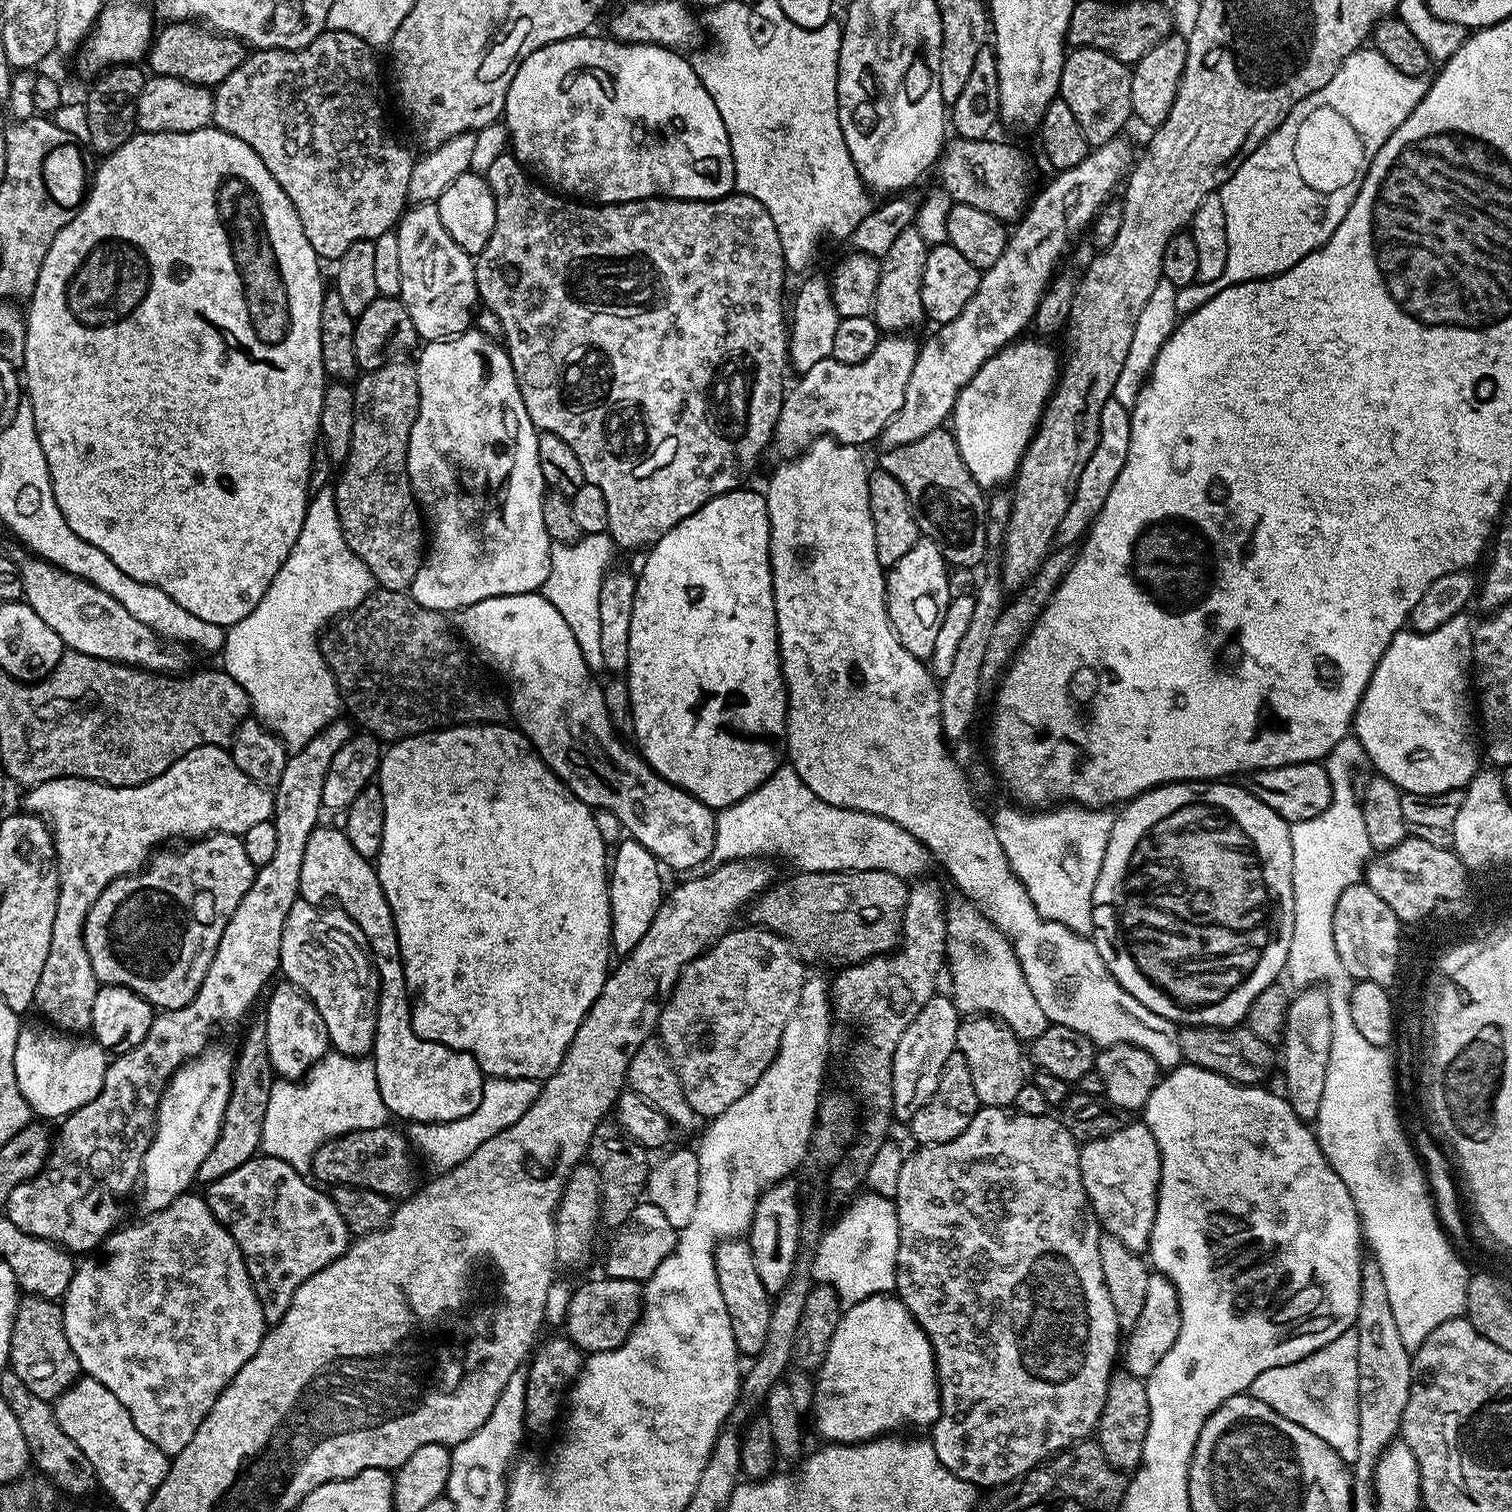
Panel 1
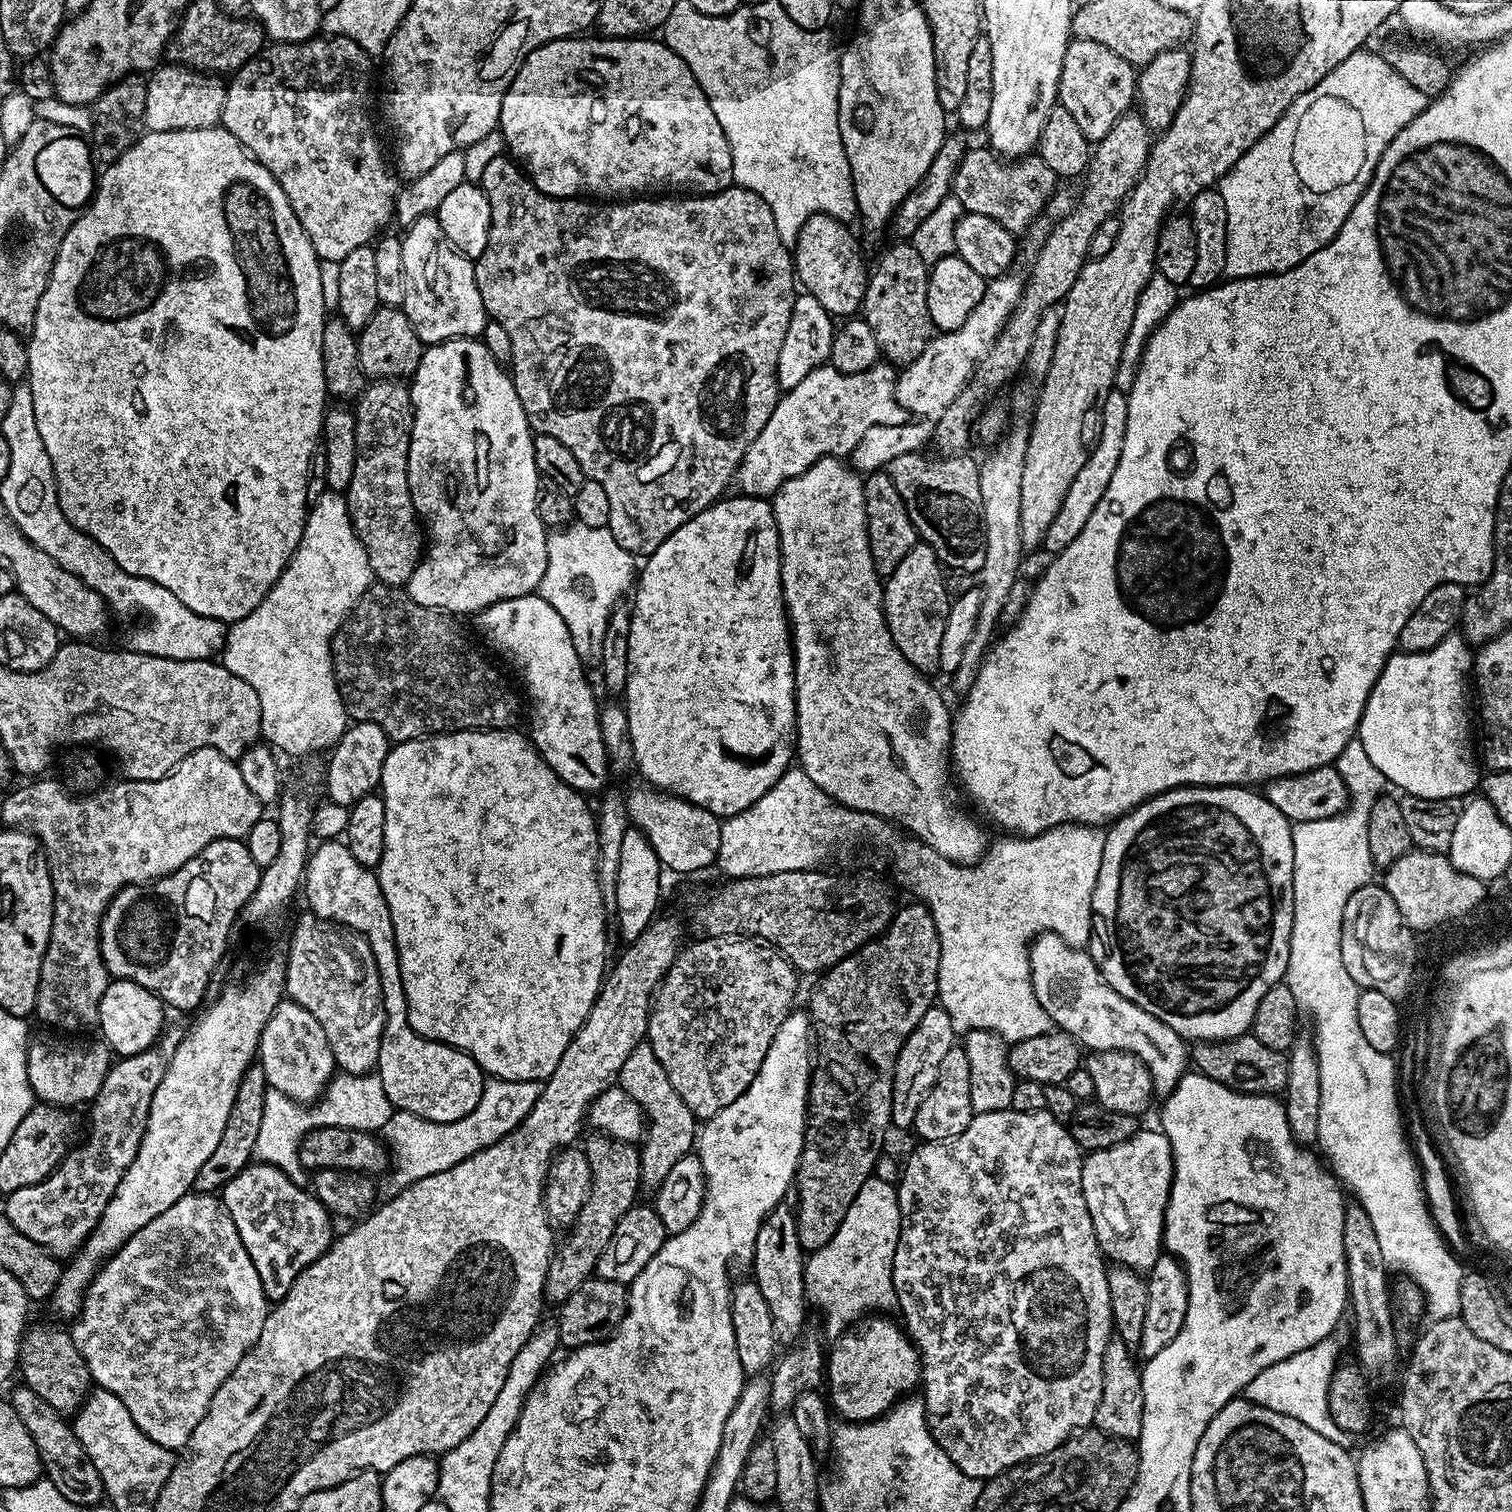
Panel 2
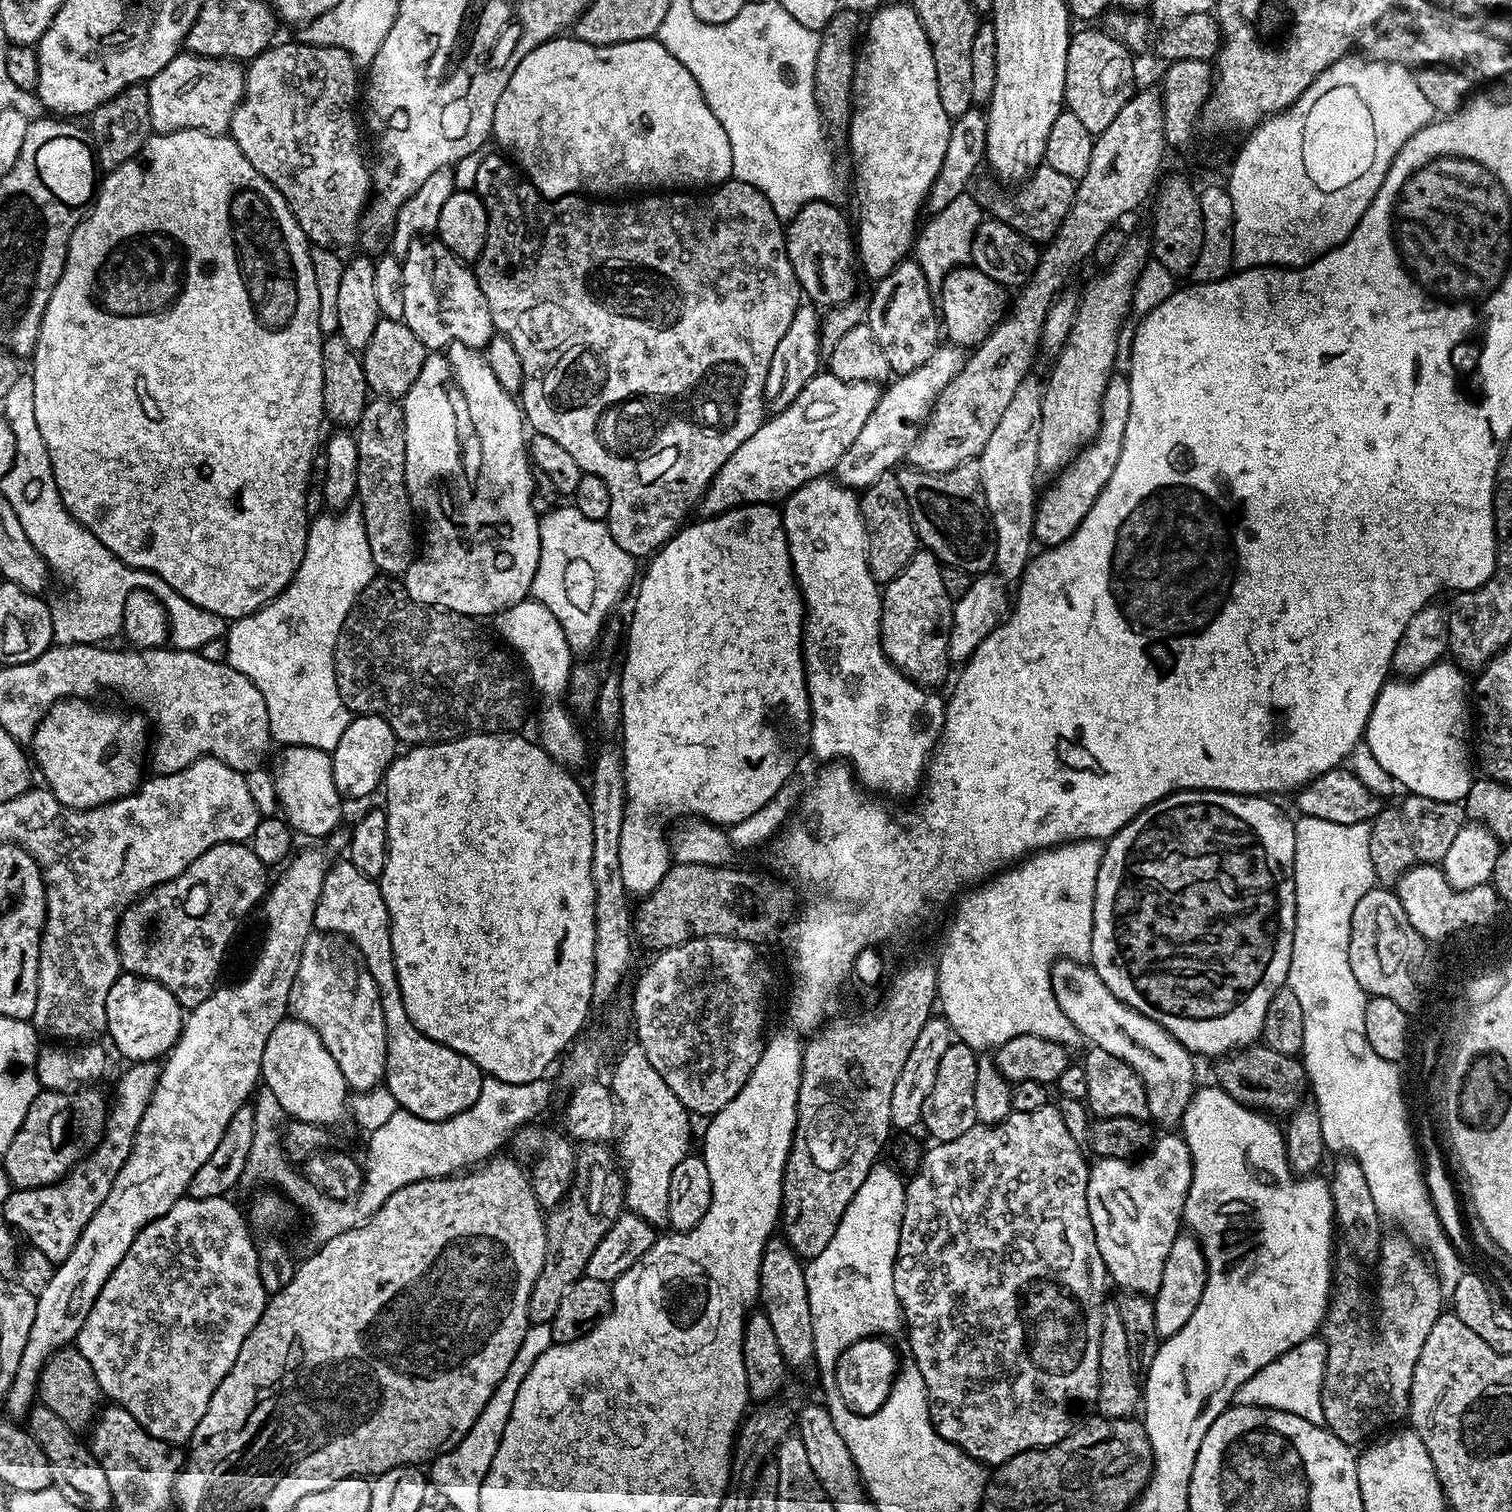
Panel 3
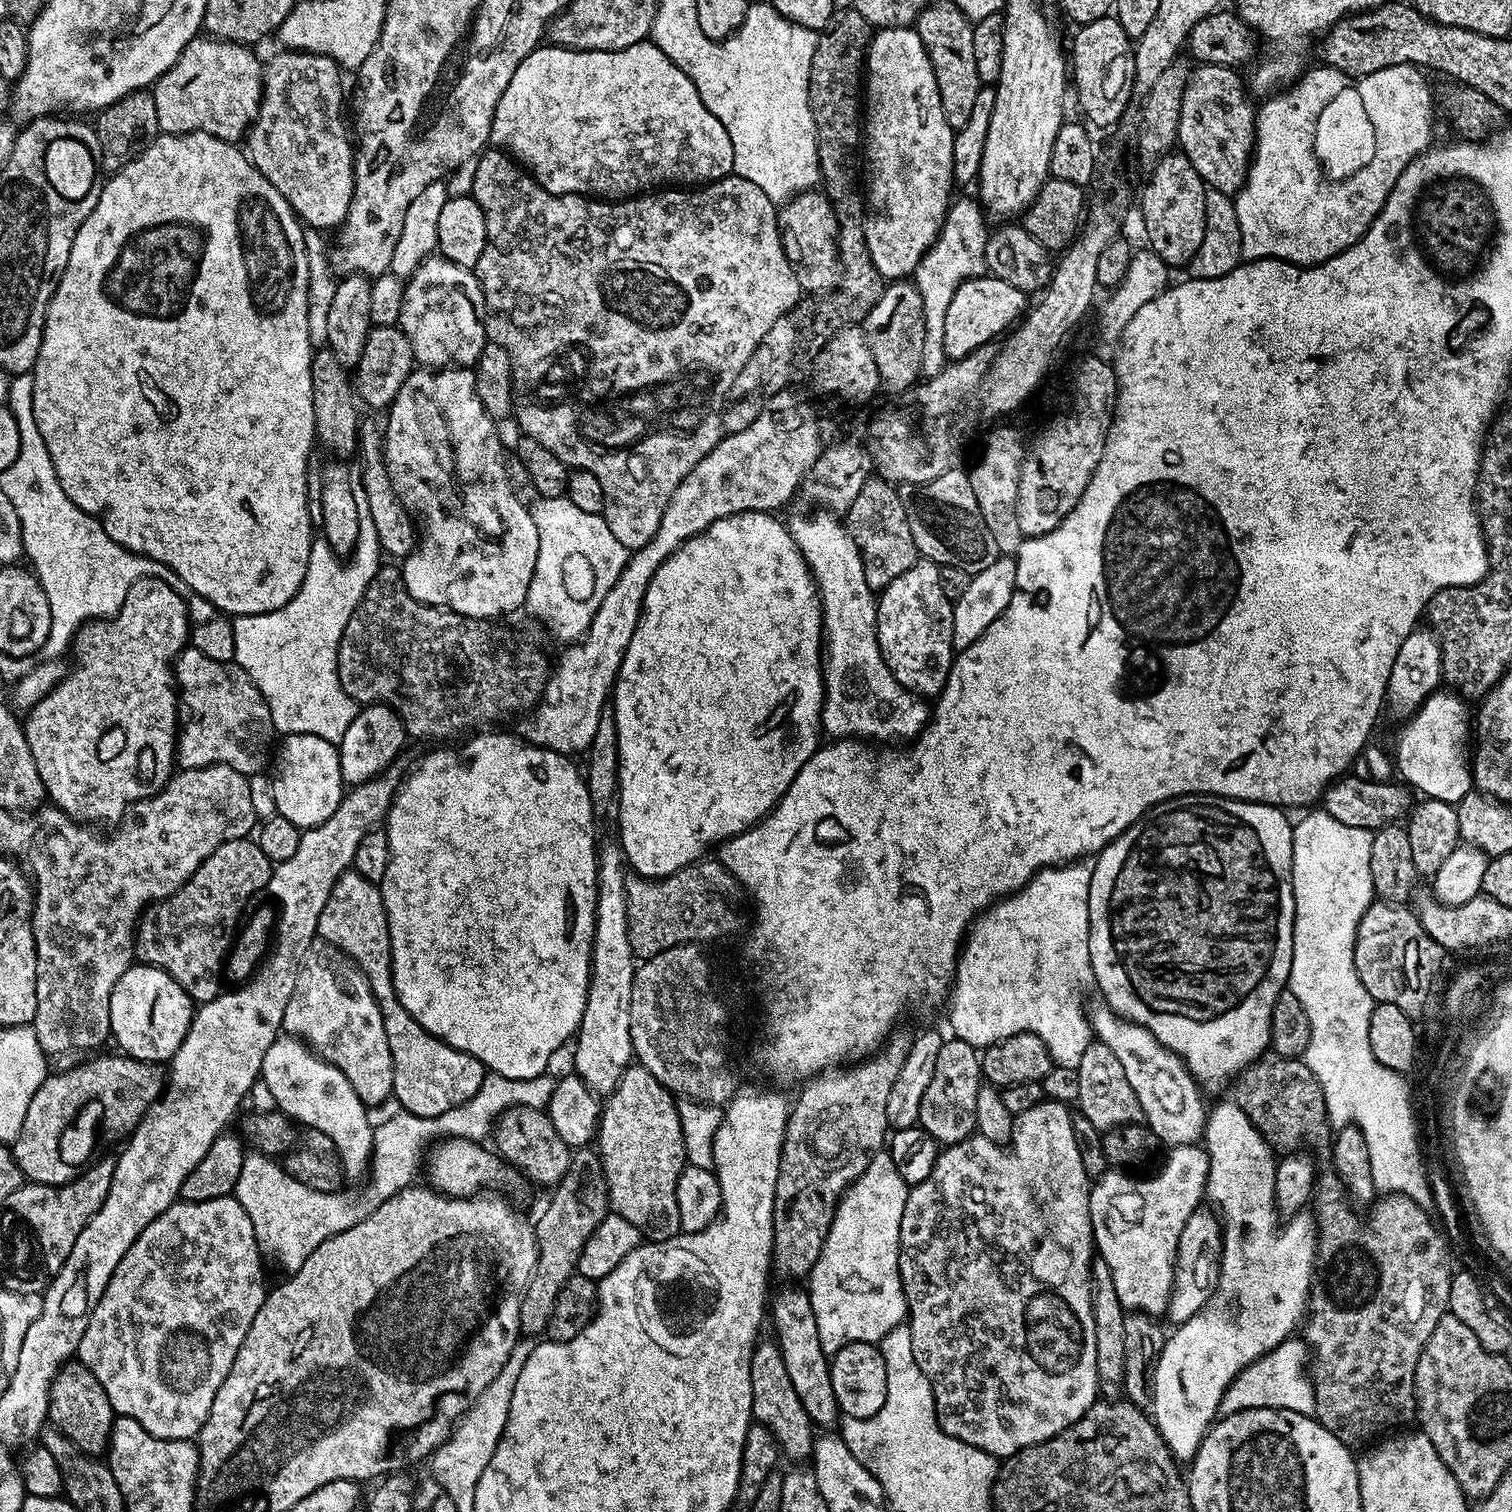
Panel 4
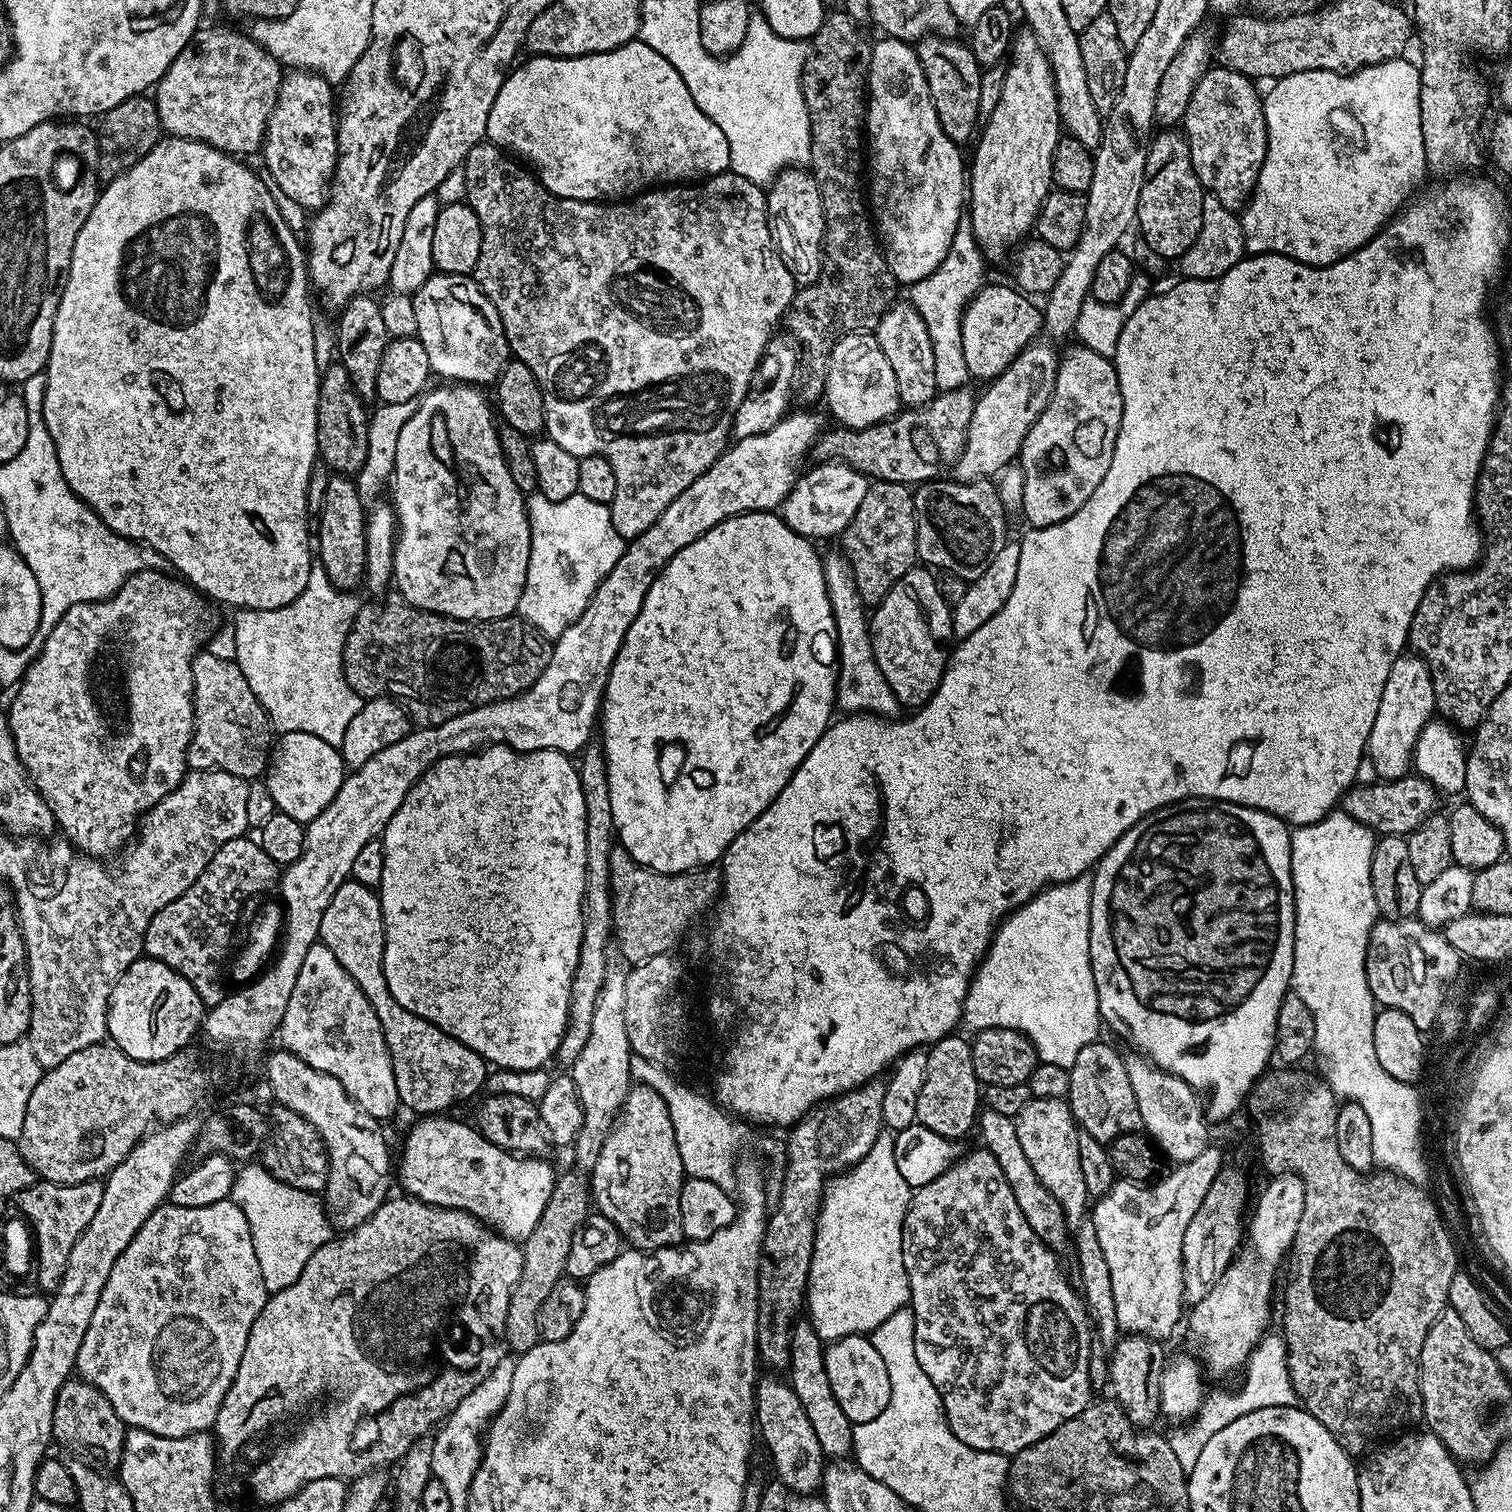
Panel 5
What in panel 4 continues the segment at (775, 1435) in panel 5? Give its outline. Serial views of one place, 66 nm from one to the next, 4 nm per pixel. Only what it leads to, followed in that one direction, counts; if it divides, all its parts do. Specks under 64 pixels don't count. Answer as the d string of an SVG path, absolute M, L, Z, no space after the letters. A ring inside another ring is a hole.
M761 1339L752 1350L750 1358L750 1394L752 1395L752 1418L755 1423L766 1426L776 1435L777 1445L785 1457L792 1462L804 1462L811 1457L814 1441L812 1419L802 1410L794 1382L786 1374L786 1362L782 1362L780 1347L775 1339Z

